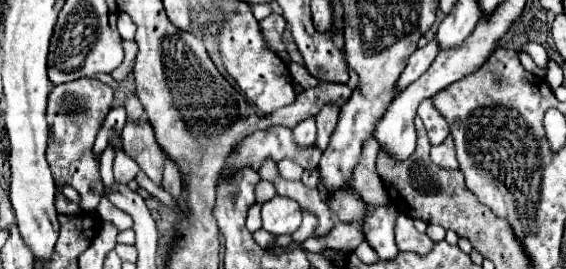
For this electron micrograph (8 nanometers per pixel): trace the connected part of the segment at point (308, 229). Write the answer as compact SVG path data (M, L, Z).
M304 212L302 218L304 218L304 224L300 224L300 228L294 232L294 242L302 242L308 236L312 236L314 234L314 224L318 222L318 220L314 220L312 212Z

